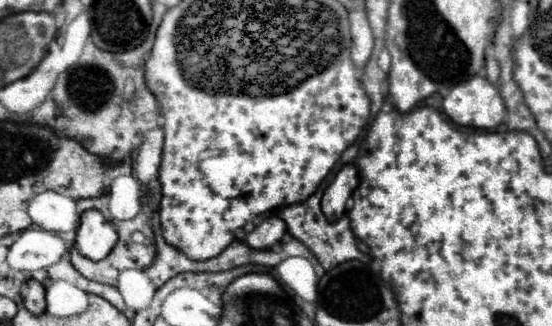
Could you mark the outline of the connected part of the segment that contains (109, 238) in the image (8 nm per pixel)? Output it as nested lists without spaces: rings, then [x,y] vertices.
[[[98,210],[82,214],[82,222],[76,232],[76,248],[82,256],[90,260],[104,260],[116,242],[118,234],[114,224],[108,222]]]

